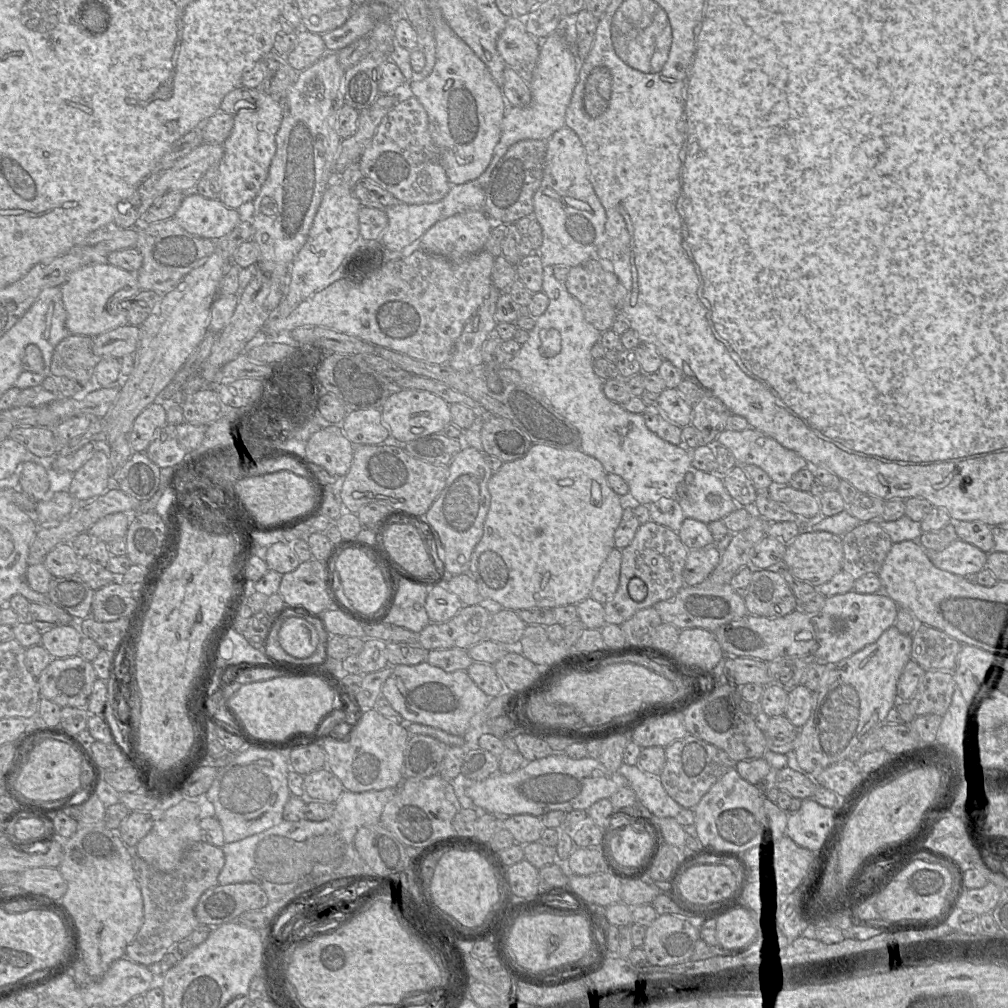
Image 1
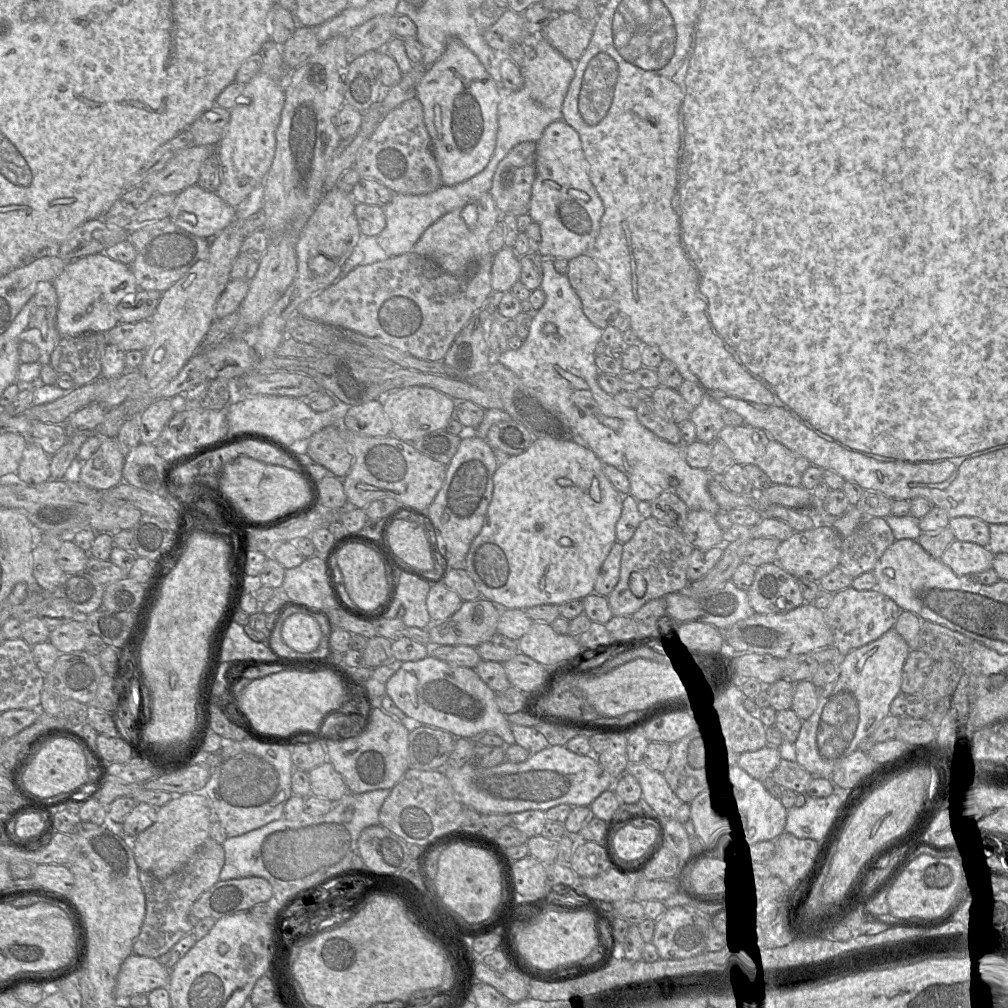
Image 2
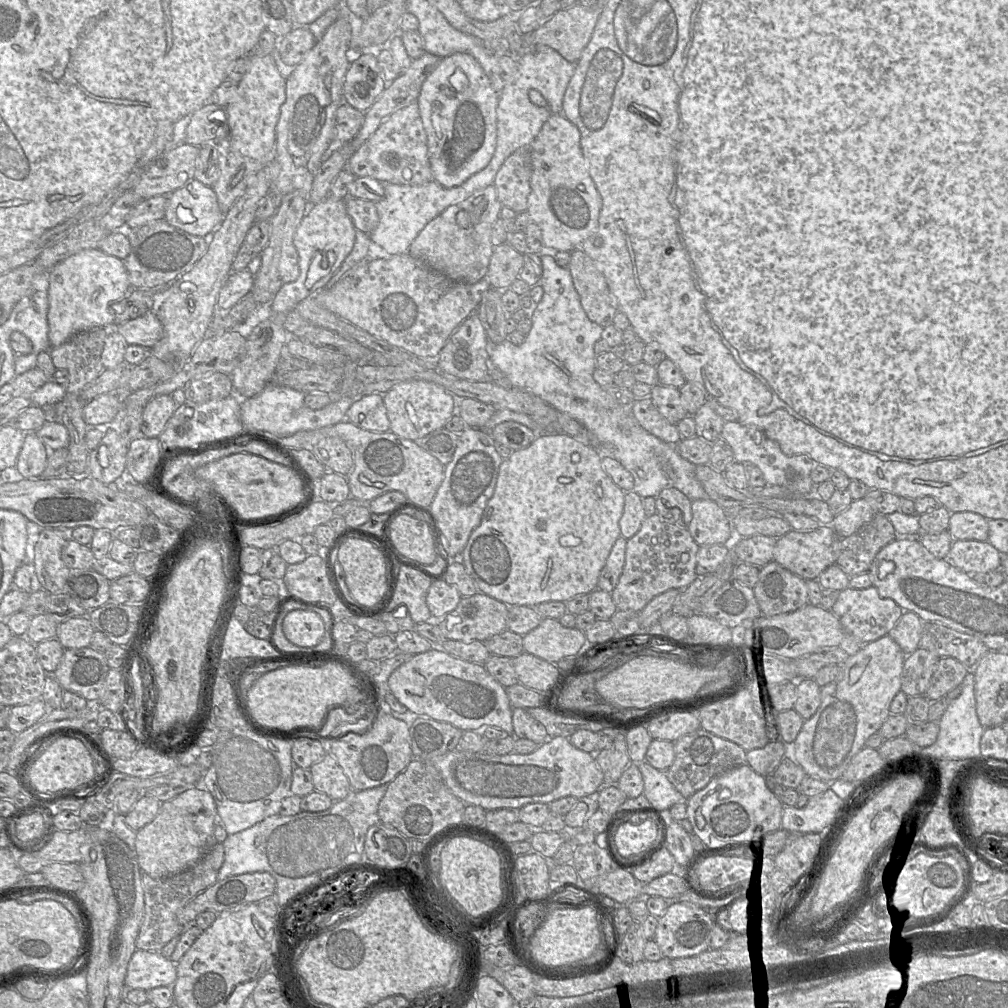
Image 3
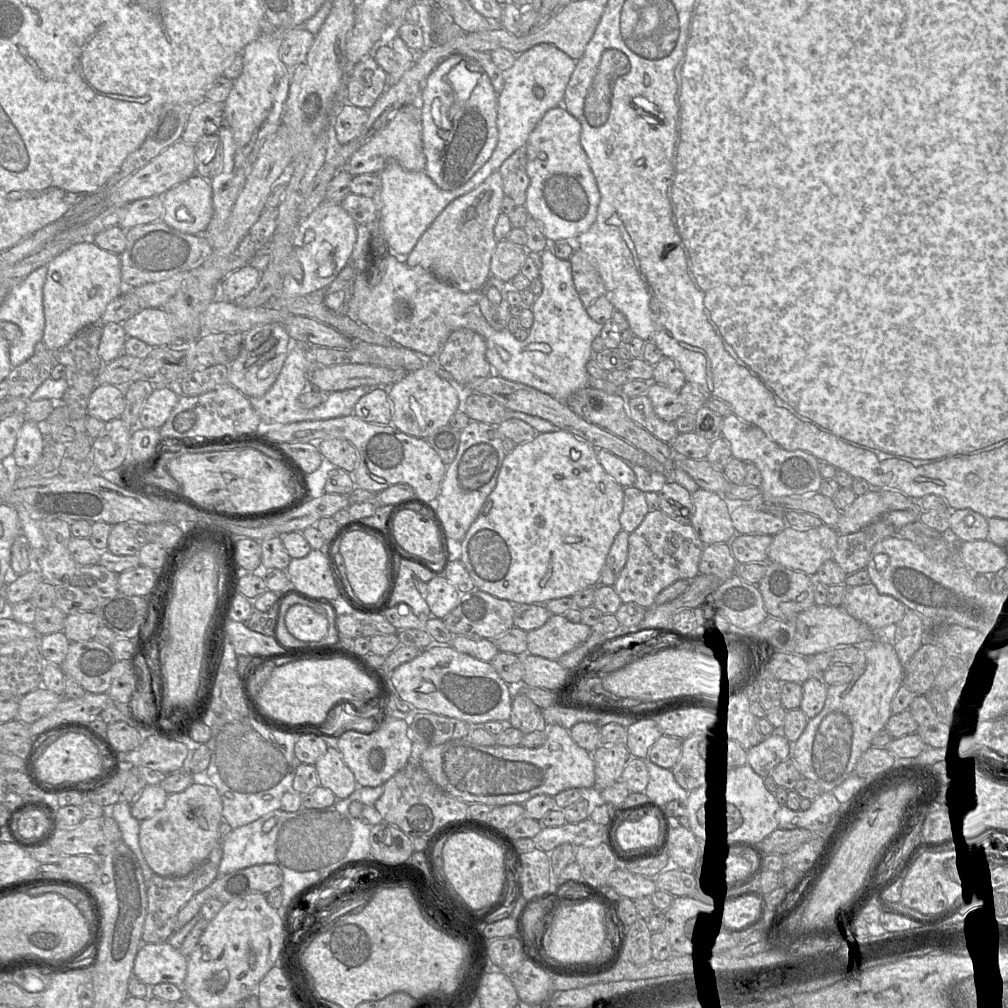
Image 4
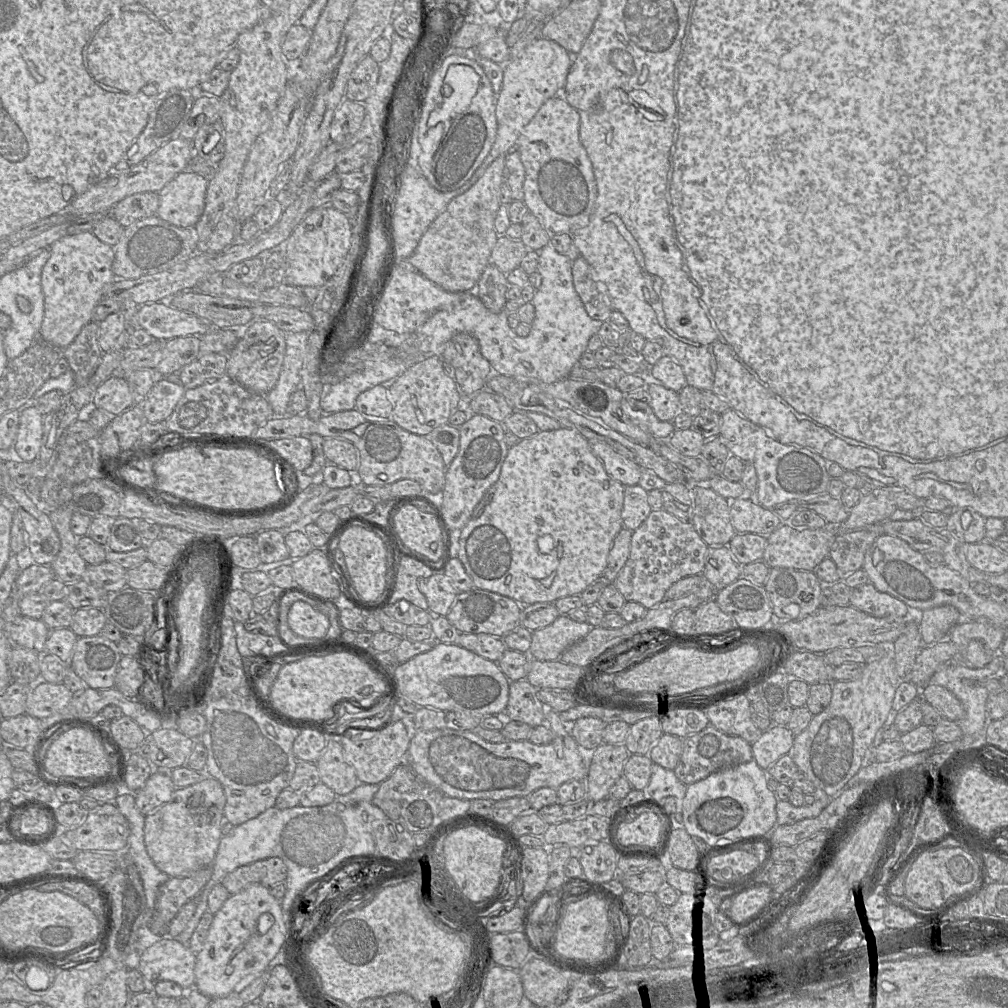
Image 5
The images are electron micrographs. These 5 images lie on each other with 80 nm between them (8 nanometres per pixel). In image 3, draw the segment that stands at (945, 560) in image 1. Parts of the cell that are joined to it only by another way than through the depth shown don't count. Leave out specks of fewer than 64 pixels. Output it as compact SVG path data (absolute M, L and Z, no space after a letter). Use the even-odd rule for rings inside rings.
M954 540L947 558L969 574L1001 570L1002 554L988 541Z

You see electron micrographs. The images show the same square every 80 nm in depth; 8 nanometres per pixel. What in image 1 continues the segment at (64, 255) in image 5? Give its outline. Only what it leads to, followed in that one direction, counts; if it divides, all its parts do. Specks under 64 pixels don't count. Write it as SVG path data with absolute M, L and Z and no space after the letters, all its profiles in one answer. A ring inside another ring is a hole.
M107 261L93 262L77 269L60 288L67 312L66 327L70 334L93 338L127 325L128 319L122 302L141 290L136 273L111 265Z

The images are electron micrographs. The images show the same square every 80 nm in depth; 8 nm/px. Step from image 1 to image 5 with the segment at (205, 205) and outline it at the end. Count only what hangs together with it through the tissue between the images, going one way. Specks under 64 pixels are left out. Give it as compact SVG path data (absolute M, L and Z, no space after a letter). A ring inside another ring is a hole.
M185 170L168 182L159 194L156 216L175 226L194 227L205 208L208 179Z

